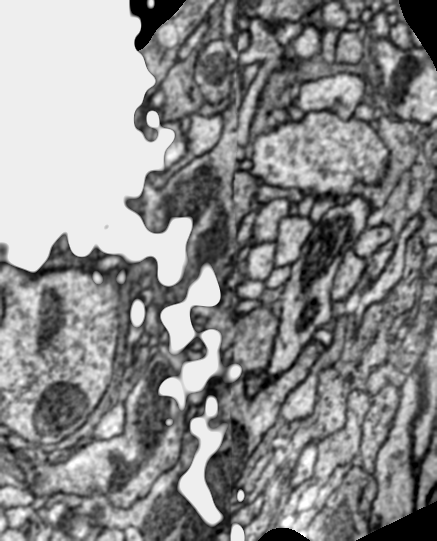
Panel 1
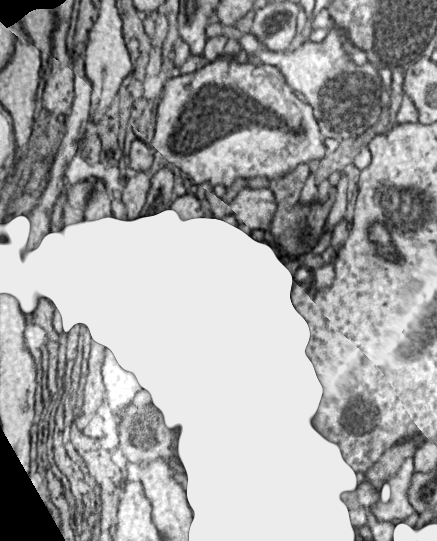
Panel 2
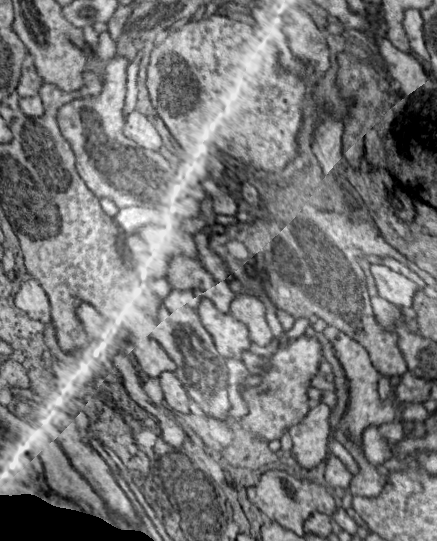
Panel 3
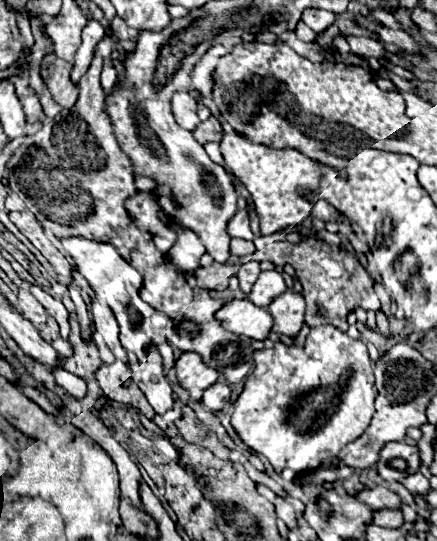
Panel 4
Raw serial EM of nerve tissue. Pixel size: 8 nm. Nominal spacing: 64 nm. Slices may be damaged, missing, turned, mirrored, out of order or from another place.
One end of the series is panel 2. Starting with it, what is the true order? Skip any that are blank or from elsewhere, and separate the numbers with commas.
2, 4, 1, 3

